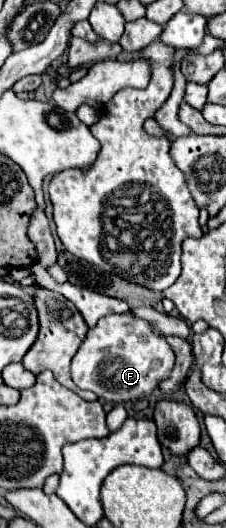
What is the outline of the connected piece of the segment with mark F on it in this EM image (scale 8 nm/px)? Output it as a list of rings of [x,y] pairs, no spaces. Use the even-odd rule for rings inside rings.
[[[130,314],[106,316],[96,328],[88,330],[86,340],[72,360],[72,380],[78,388],[90,390],[108,402],[132,402],[150,392],[170,374],[174,352],[166,338],[158,336],[144,320],[134,320]]]

